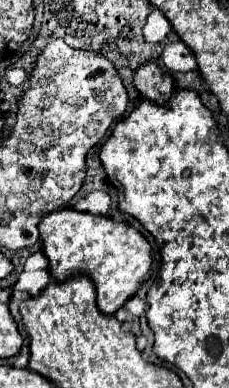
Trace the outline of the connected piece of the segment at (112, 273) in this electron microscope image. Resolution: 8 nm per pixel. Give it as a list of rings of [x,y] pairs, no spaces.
[[[73,208],[55,210],[41,218],[41,248],[49,258],[49,272],[65,282],[77,274],[89,276],[97,288],[97,308],[103,314],[115,314],[139,290],[143,276],[152,265],[151,244],[131,224],[117,224],[107,216],[93,216]]]

